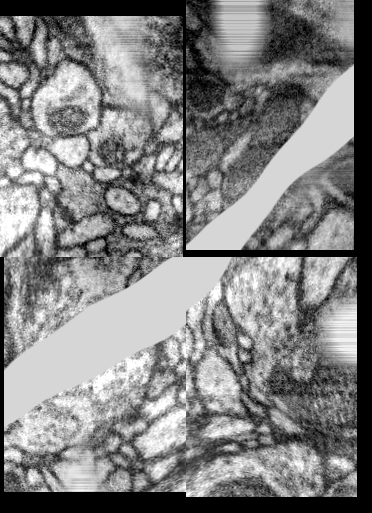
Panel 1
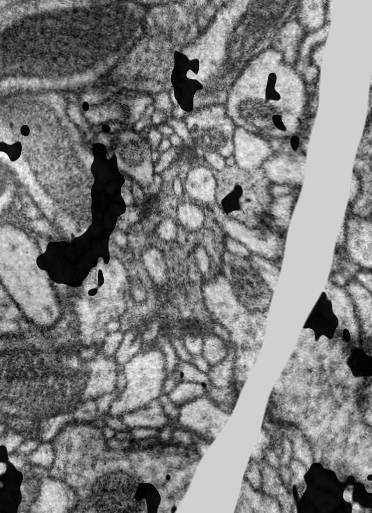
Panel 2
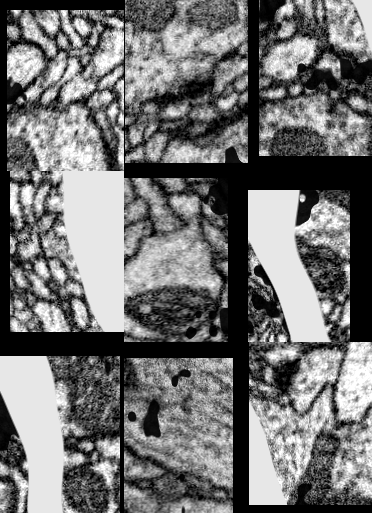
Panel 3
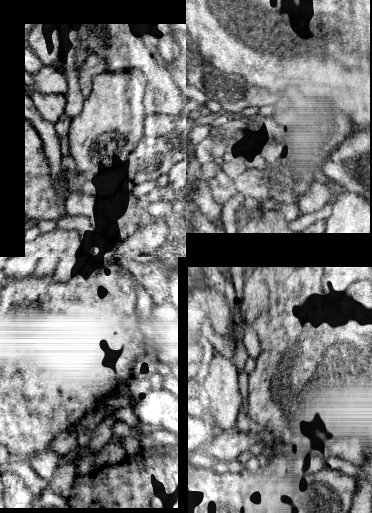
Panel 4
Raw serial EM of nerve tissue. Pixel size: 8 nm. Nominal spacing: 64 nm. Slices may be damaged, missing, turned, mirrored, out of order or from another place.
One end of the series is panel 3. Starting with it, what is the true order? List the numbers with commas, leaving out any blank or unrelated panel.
3, 4, 1, 2

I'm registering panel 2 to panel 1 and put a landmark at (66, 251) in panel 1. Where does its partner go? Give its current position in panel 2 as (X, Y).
(263, 253)

